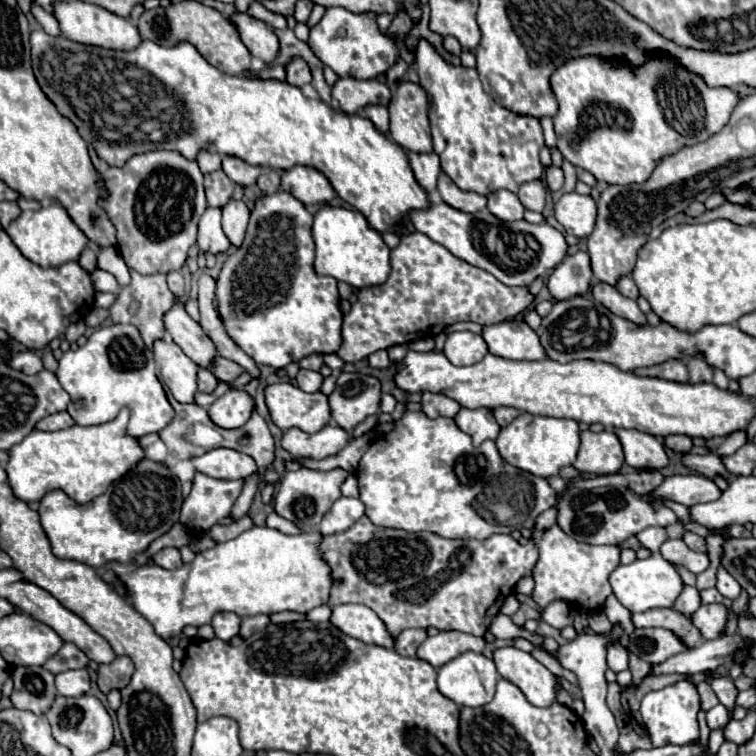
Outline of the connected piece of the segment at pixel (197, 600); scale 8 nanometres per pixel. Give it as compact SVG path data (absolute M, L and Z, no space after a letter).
M251 527L239 537L199 553L191 563L173 571L155 567L153 563L143 565L139 569L135 565L123 565L123 563L111 563L111 567L115 575L119 575L121 581L125 583L125 589L131 595L131 605L135 607L135 611L139 611L155 627L155 633L159 637L171 639L177 637L185 625L199 627L203 623L209 623L215 611L231 611L239 617L245 617L259 613L271 615L281 611L307 613L315 607L327 605L335 579L333 579L333 569L327 563L321 545L323 545L321 533L285 535L269 527Z

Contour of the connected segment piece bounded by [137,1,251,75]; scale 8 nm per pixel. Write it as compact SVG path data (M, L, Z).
M179 1L179 3L171 3L169 7L157 7L151 11L145 11L139 17L139 33L143 39L155 41L159 45L171 47L177 45L179 41L187 41L191 45L197 47L197 51L215 67L219 67L223 73L227 75L239 75L249 71L251 67L251 53L247 51L247 47L243 45L237 27L233 25L231 19L227 19L223 13L219 13L217 9L211 9L203 3L197 1Z

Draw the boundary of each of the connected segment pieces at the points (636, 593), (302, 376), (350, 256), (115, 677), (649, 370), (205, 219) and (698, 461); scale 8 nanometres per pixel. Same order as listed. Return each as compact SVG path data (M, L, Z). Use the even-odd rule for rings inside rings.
M653 553L647 559L635 559L629 565L619 565L611 573L609 583L611 583L613 593L619 599L619 603L625 605L631 613L649 611L649 609L669 609L669 607L673 607L675 599L681 595L681 591L685 587L683 579L675 571L675 567L669 561L665 561L659 553Z
M299 369L297 377L295 377L299 389L307 391L307 393L315 393L319 391L321 383L323 383L323 375L319 371L309 371L309 369Z
M323 205L315 213L313 221L313 239L315 239L315 271L317 275L331 275L337 281L345 281L355 289L375 287L387 281L391 271L389 265L389 247L381 239L381 233L369 227L367 219L345 207Z
M117 657L115 663L111 663L111 665L101 665L101 667L99 667L96 683L104 694L109 693L111 689L121 691L121 689L125 689L127 683L131 681L133 671L135 671L135 667L133 667L131 659L127 659L127 657Z
M669 359L669 361L659 363L659 365L639 367L633 373L645 375L645 377L659 377L659 379L667 379L667 381L679 381L679 383L689 381L689 369L681 359Z
M209 207L205 211L205 215L199 221L197 245L201 247L203 253L213 253L213 255L225 253L231 247L229 239L225 237L225 233L221 229L221 209Z
M687 453L687 455L681 455L681 461L683 461L689 469L693 469L693 471L697 471L697 473L709 477L709 479L721 477L721 479L725 479L727 483L735 479L735 477L729 473L729 469L723 465L723 461L721 461L715 453L707 453L707 455L691 455L691 453Z

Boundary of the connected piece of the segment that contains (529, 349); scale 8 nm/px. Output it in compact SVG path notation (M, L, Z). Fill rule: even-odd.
M507 319L491 325L483 325L481 337L485 339L489 353L503 359L543 359L543 349L535 331L521 319Z

